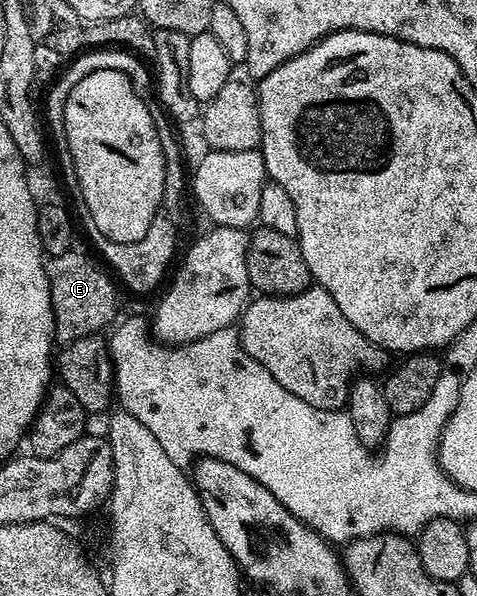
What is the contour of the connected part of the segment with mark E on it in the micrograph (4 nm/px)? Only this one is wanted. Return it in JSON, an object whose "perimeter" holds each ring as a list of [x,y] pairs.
{"perimeter":[[[77,250],[50,256],[46,260],[46,277],[50,283],[50,301],[54,311],[54,335],[59,341],[69,342],[101,333],[101,328],[113,318],[118,308],[115,281],[108,275],[107,269],[102,268],[97,268],[84,253]]]}

